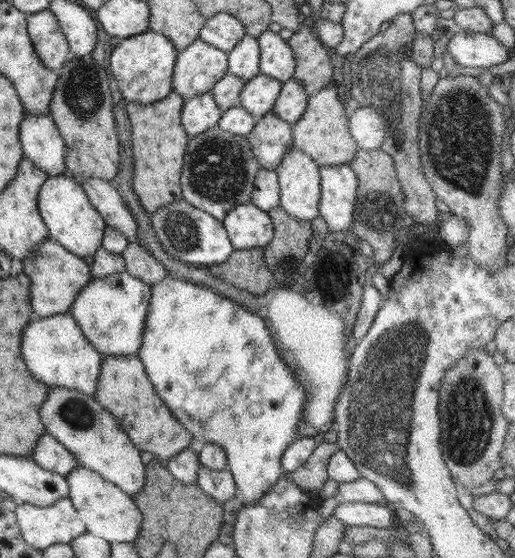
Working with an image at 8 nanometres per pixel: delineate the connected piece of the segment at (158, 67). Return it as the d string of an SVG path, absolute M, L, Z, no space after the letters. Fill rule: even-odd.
M148 29L144 33L123 38L112 50L109 64L126 102L148 105L161 101L173 90L173 71L178 56L179 52L170 39Z

